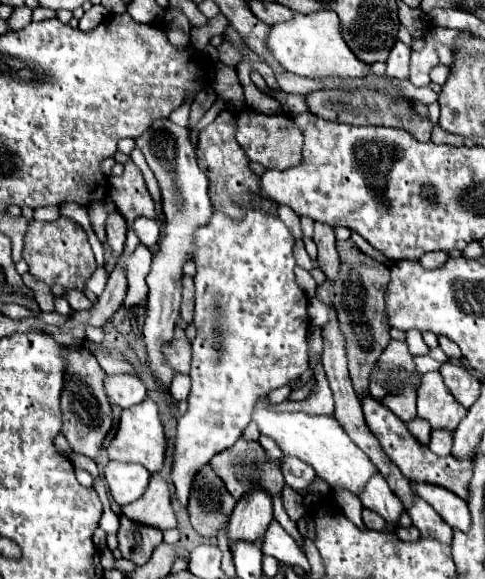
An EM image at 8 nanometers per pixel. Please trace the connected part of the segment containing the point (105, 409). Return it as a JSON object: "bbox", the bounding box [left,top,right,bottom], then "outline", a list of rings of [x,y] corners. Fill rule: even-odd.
{"bbox":[62,347,112,459],"outline":[[[66,347],[66,361],[68,361],[66,367],[68,379],[62,391],[62,413],[64,413],[62,433],[68,439],[72,451],[96,459],[102,449],[102,441],[106,439],[112,427],[112,405],[108,401],[104,387],[106,373],[96,361],[96,357],[82,347]]]}

